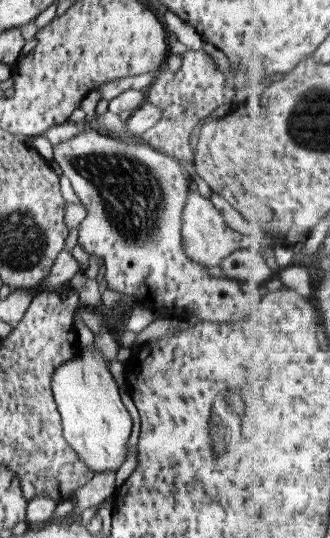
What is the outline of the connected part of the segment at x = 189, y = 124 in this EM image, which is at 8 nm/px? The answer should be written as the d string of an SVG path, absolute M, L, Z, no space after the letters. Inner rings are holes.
M203 49L187 51L183 55L182 65L176 73L172 73L166 66L156 75L156 80L146 88L148 104L158 107L163 112L162 118L152 128L142 132L141 141L154 147L178 161L192 161L193 152L190 146L192 129L199 121L210 117L218 107L231 108L235 93L234 88L228 87L227 79L231 76L228 70L215 65L214 59L207 55Z

